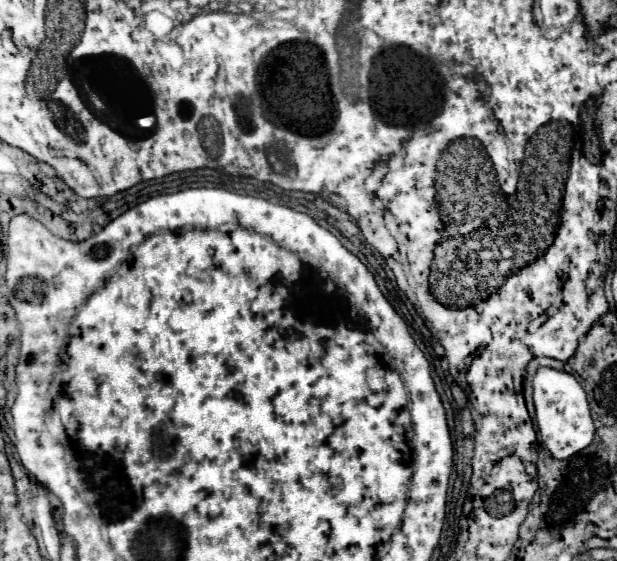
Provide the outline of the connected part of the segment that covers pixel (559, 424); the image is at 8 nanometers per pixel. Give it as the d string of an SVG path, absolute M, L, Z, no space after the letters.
M538 368L534 376L534 406L536 406L536 424L542 442L554 458L560 460L570 458L572 454L592 444L596 428L592 424L586 394L572 374L554 368Z

